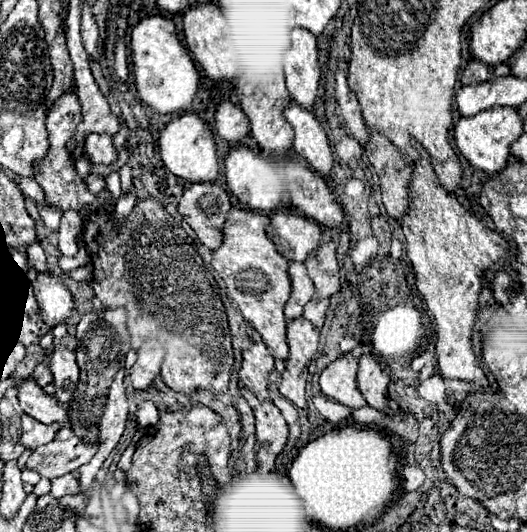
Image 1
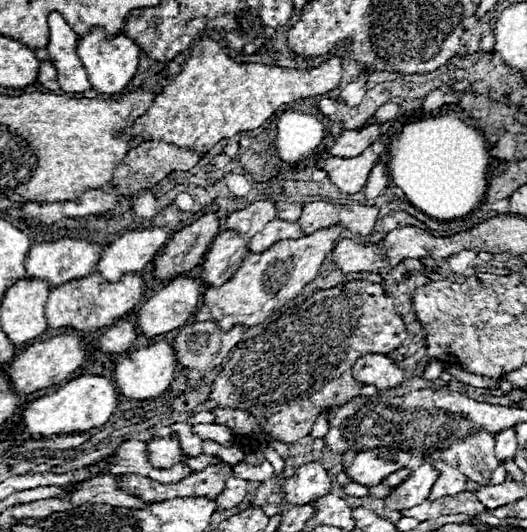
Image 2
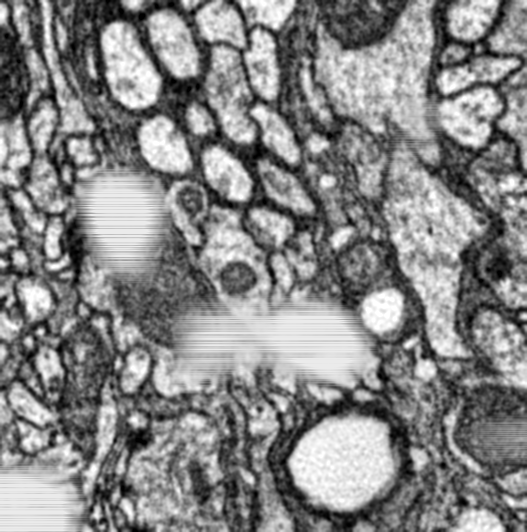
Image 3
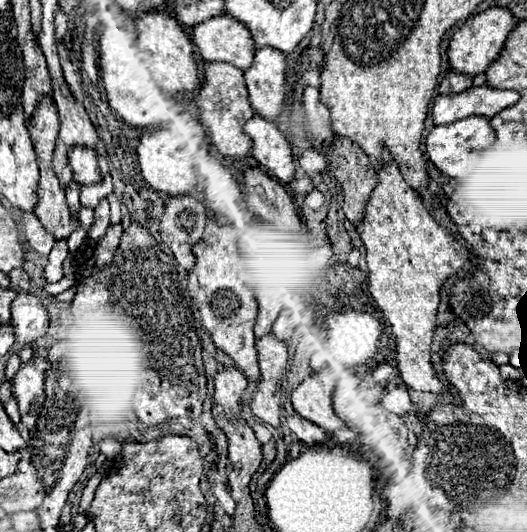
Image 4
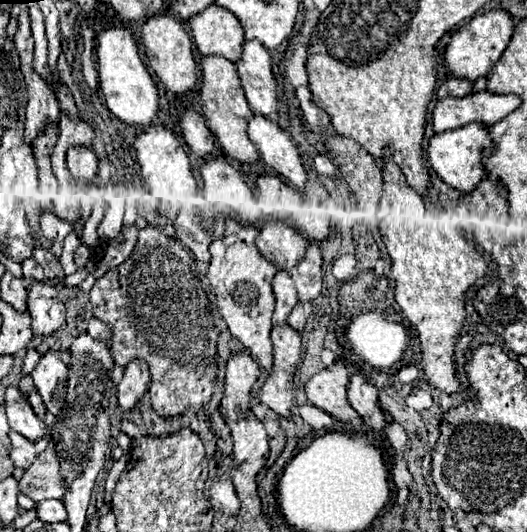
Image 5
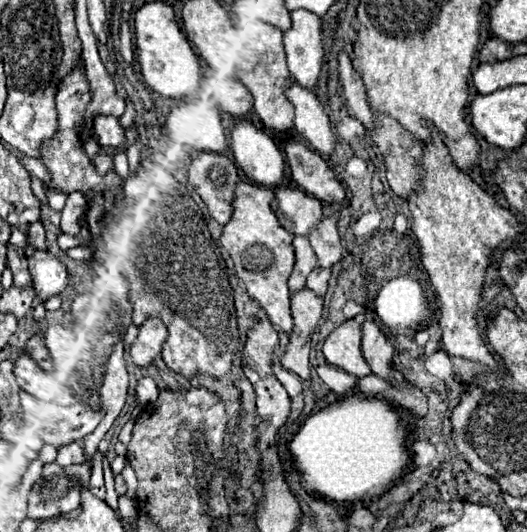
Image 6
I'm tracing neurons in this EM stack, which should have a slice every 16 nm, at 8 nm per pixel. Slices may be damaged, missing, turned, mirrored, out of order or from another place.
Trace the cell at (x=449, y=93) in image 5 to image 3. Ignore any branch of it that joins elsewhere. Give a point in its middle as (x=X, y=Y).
(x=454, y=53)

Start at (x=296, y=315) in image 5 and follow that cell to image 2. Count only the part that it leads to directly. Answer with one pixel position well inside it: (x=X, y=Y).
(x=293, y=211)

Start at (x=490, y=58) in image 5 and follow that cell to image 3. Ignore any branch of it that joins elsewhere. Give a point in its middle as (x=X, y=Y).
(x=471, y=17)

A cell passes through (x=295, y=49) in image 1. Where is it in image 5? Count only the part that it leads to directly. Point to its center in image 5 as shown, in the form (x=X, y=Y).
(x=256, y=75)

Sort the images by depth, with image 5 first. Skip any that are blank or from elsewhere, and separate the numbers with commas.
5, 2, 4, 3, 1, 6

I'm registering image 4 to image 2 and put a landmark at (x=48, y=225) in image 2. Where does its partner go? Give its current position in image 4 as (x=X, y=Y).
(x=297, y=71)

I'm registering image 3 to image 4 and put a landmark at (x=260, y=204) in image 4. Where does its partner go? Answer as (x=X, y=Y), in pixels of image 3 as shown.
(x=273, y=191)

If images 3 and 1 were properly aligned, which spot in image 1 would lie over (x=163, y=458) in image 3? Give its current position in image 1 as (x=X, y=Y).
(x=171, y=452)

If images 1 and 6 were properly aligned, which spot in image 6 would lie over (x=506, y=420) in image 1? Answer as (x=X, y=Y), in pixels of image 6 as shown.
(x=515, y=399)

